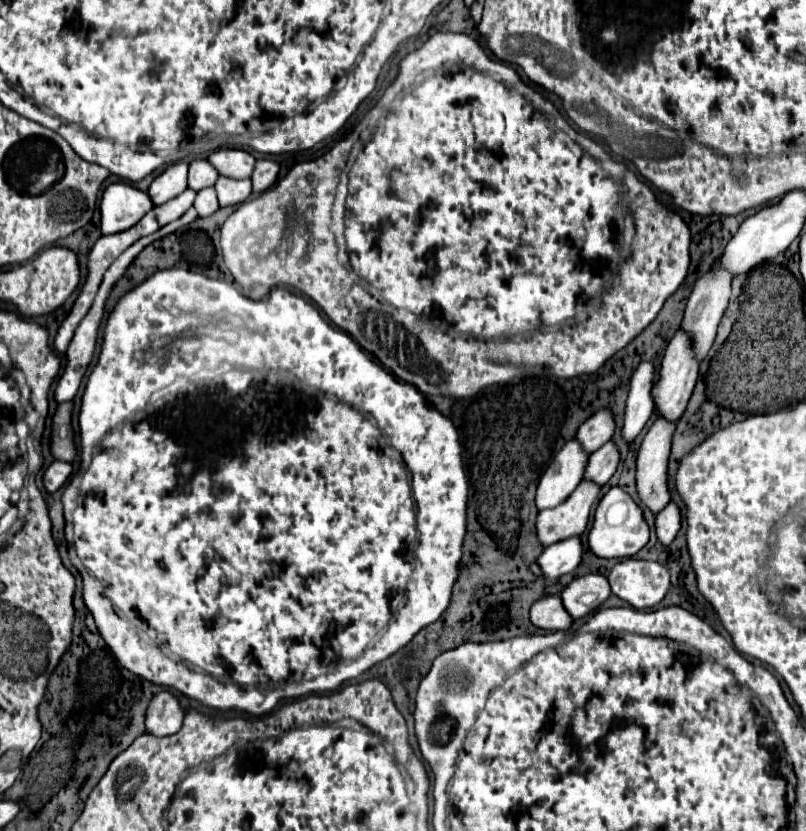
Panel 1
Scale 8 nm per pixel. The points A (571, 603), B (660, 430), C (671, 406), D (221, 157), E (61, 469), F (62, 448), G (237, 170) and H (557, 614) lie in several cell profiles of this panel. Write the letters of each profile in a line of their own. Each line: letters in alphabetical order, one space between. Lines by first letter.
A
B
C
D G
E
F
H

